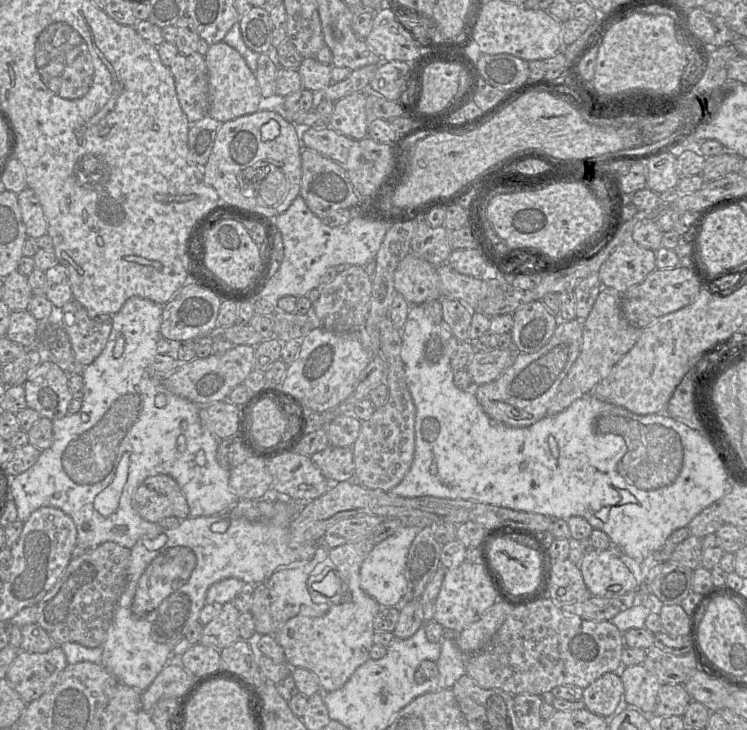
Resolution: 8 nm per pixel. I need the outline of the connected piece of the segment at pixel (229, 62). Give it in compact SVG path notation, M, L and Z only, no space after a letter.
M224 41L212 44L205 54L205 62L208 69L210 116L226 122L258 111L261 93L255 73L237 50Z

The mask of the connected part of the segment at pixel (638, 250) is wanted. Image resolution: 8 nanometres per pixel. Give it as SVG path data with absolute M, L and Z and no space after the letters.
M630 240L608 256L598 274L602 287L610 287L623 294L641 283L655 269L655 251Z

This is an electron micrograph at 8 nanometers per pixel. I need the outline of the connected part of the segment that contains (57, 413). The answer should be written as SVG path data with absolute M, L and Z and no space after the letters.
M45 358L23 383L27 407L52 421L68 414L73 399L69 375L54 361Z

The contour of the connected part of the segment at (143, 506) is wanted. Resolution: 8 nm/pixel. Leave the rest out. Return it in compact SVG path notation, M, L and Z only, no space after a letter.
M166 474L146 478L133 494L132 507L141 518L152 523L171 516L180 519L190 516L184 493Z

